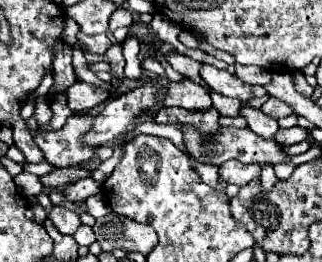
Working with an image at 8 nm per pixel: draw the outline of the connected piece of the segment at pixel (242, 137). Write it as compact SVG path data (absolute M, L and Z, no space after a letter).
M188 125L188 127L184 127L184 143L186 143L190 155L194 155L198 161L214 163L214 165L222 165L228 159L238 159L242 163L260 163L260 165L268 163L268 165L276 165L276 163L286 163L290 159L290 155L286 155L282 145L278 145L276 141L266 141L266 139L258 137L248 127L246 129L222 127L216 135L202 135L200 131L196 131L194 127Z

